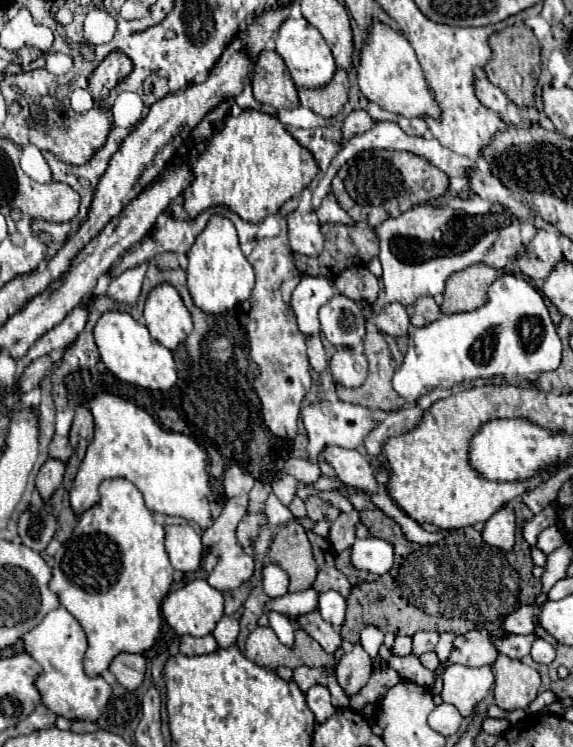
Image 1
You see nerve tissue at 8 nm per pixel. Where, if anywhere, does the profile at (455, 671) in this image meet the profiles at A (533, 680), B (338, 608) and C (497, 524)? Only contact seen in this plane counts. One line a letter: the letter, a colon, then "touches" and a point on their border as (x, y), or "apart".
A: touches (493, 674)
B: apart
C: apart

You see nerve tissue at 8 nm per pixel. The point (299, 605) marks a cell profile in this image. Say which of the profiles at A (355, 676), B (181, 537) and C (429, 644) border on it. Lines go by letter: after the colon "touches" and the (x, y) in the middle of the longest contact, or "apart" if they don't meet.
A: apart
B: apart
C: apart

